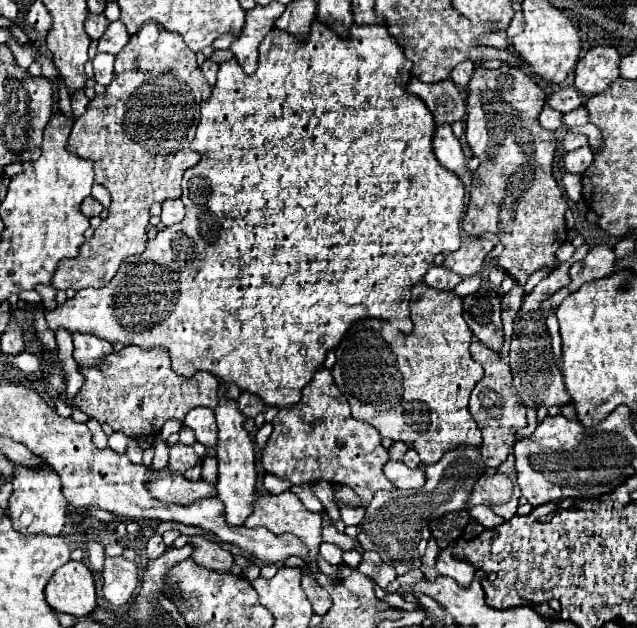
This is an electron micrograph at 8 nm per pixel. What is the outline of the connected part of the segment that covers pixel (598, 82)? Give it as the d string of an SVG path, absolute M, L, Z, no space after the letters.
M594 46L576 64L574 86L578 92L592 96L600 94L620 76L620 54L612 46Z

